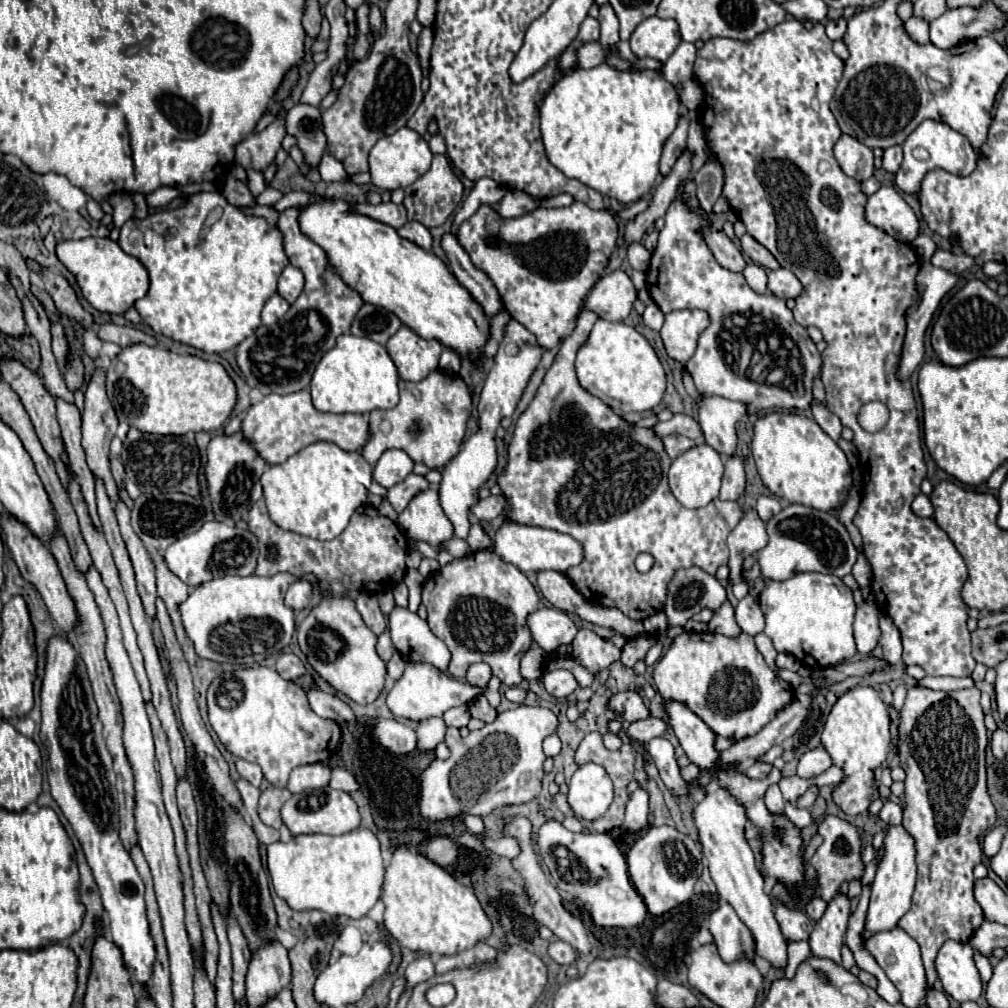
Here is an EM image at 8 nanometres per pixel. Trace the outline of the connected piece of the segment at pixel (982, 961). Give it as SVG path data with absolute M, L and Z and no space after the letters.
M974 953L974 959L976 959L976 967L978 967L978 971L980 971L982 981L988 983L990 977L992 977L992 965L990 965L990 961L988 961L984 955L980 955L980 953Z

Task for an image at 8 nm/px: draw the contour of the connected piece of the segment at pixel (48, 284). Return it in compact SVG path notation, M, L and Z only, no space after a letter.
M26 259L26 263L28 263L28 269L40 277L40 281L44 283L44 289L50 293L56 309L62 315L66 315L70 321L76 321L76 323L80 323L84 327L92 325L92 315L82 309L80 301L76 299L74 289L68 285L68 281L62 275L54 275L50 269L40 267L32 259Z

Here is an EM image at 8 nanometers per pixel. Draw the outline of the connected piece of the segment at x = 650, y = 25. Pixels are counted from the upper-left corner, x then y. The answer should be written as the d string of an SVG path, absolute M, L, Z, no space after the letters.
M648 17L644 19L630 37L630 47L636 57L652 57L658 61L666 61L680 43L678 23L674 19Z

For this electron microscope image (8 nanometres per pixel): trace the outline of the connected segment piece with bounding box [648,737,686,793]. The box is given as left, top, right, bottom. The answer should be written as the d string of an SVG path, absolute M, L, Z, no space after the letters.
M654 737L648 743L648 753L658 767L664 785L674 789L676 793L684 793L686 785L684 785L684 779L680 777L680 771L678 771L678 763L674 757L674 745L666 737Z

